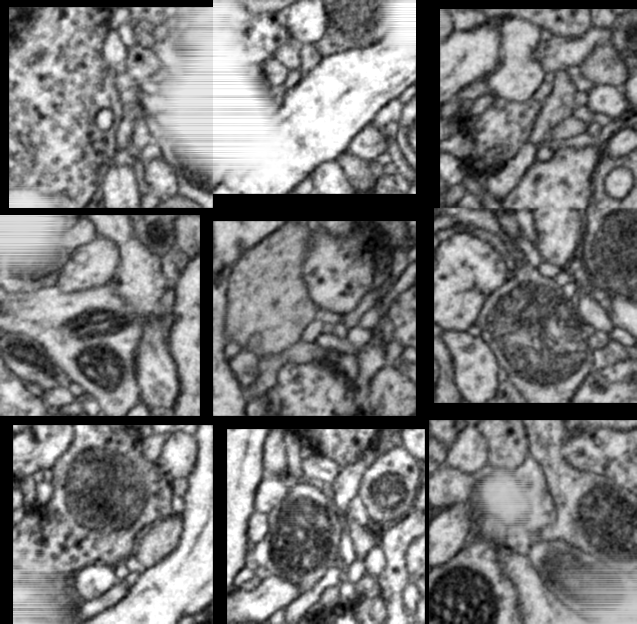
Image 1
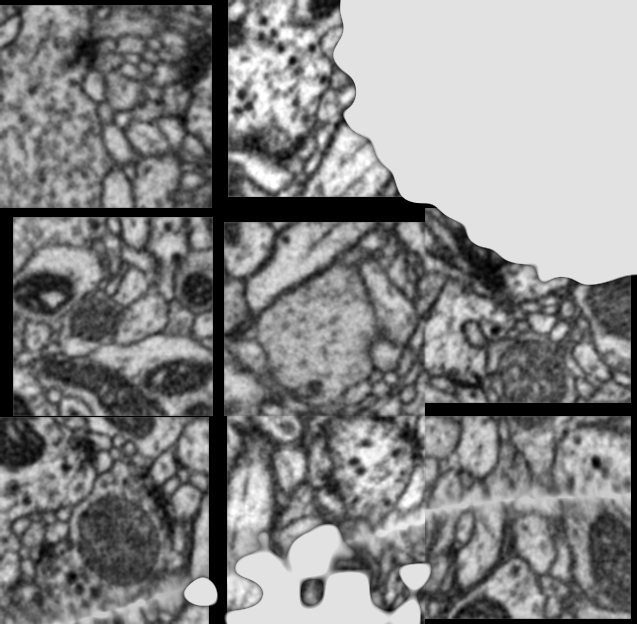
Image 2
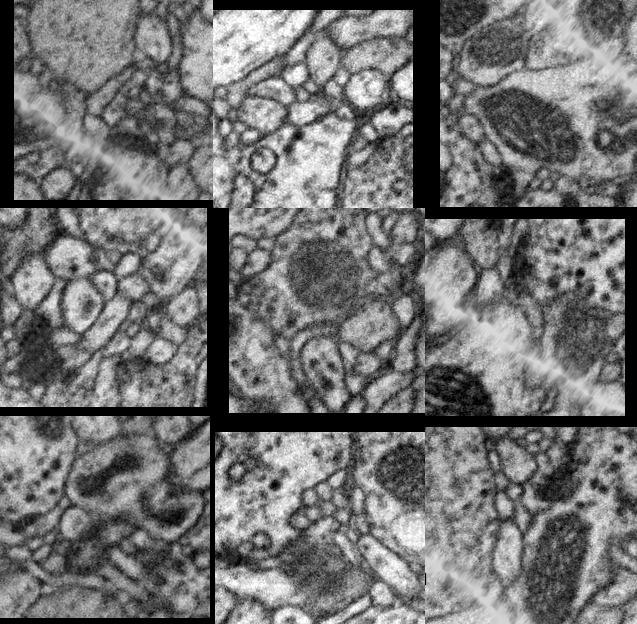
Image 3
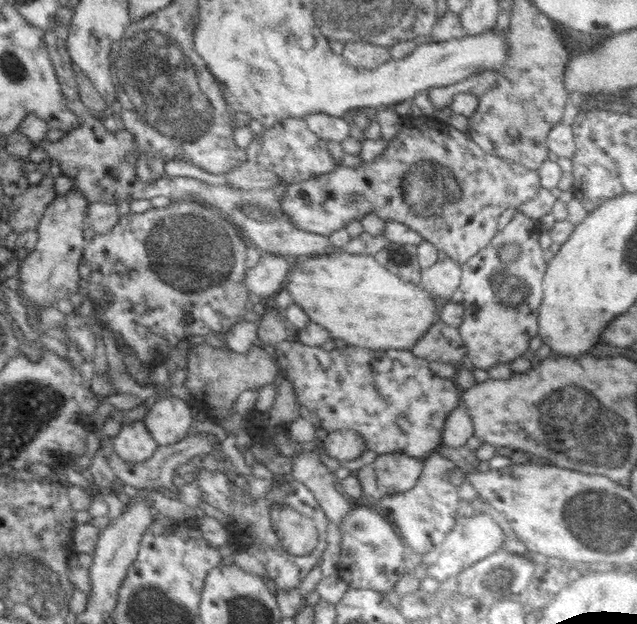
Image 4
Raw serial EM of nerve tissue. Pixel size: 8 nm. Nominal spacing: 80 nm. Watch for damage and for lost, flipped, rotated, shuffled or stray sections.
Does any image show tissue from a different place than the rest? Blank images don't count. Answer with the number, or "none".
4

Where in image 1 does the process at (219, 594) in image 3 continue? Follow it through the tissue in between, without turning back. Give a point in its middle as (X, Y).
(394, 394)

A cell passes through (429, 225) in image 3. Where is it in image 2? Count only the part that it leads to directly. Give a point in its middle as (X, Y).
(479, 447)

